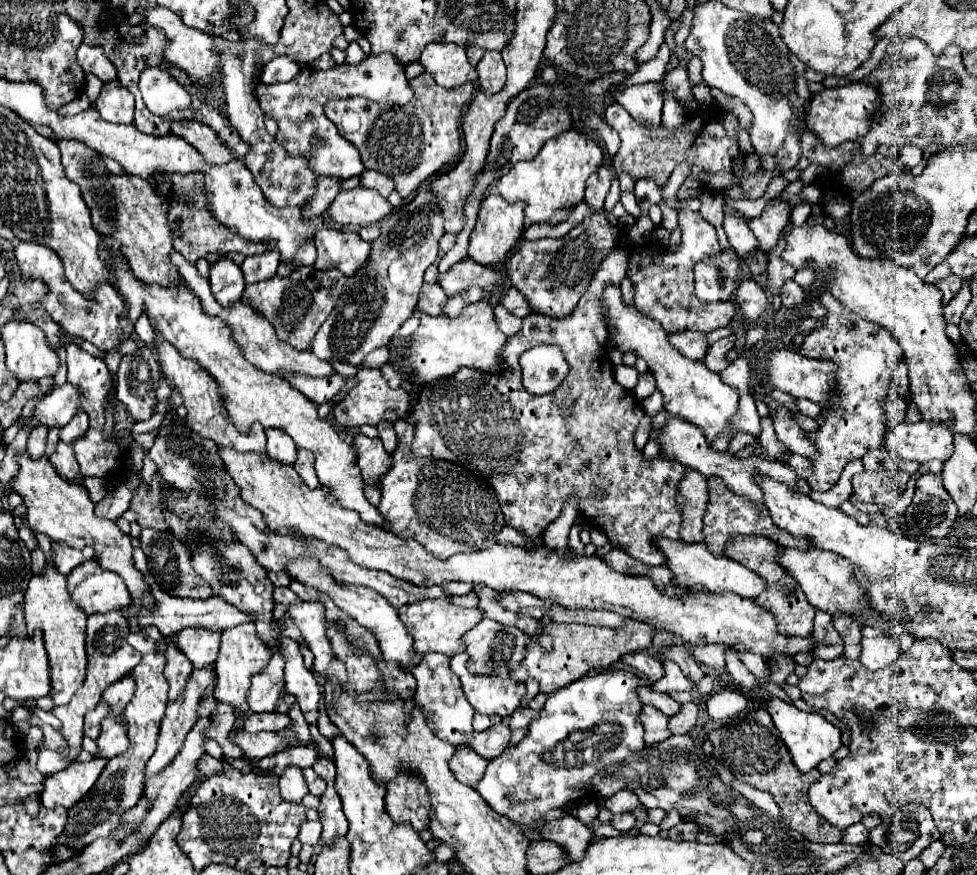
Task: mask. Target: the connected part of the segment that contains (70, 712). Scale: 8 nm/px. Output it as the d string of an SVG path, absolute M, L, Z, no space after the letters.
M119 610L105 612L105 614L95 614L95 616L87 618L87 662L89 662L87 664L87 678L67 706L55 706L53 708L53 714L63 722L61 734L69 742L69 750L65 752L65 756L69 756L69 758L75 758L81 752L85 714L99 704L99 700L103 696L103 690L109 684L123 678L141 660L141 654L127 642L127 636L129 636L129 620Z

